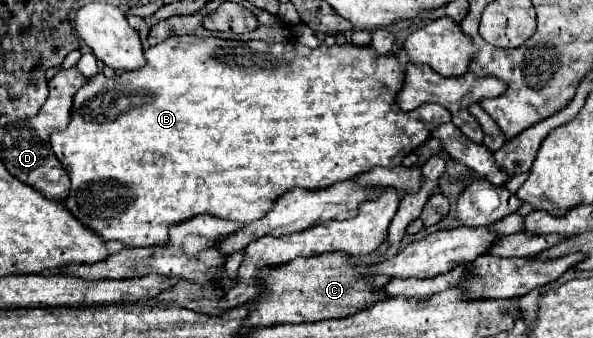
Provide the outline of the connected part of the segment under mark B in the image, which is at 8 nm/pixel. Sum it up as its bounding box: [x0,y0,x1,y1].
[50,35,450,247]

